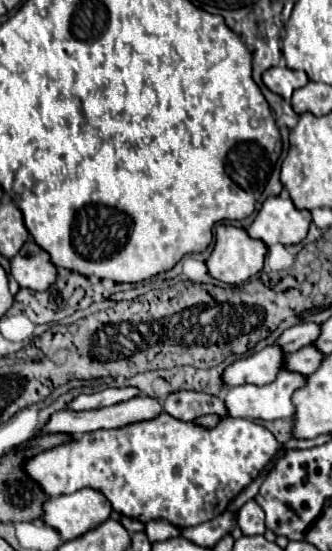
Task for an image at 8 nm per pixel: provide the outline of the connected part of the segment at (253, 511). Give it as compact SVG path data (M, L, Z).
M249 499L237 511L235 517L237 517L237 525L243 531L243 535L263 535L265 533L265 513L253 499Z

